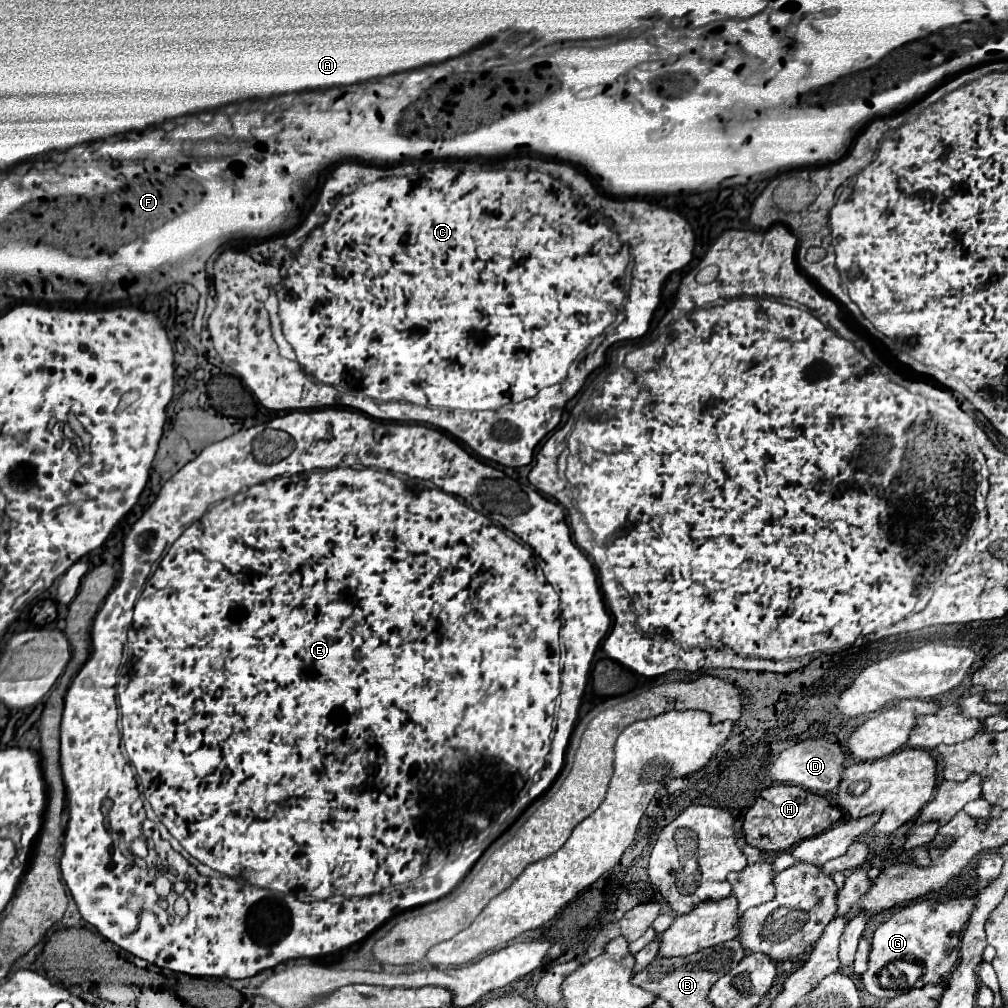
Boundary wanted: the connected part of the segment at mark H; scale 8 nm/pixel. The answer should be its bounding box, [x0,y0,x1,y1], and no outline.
[742,784,842,852]

